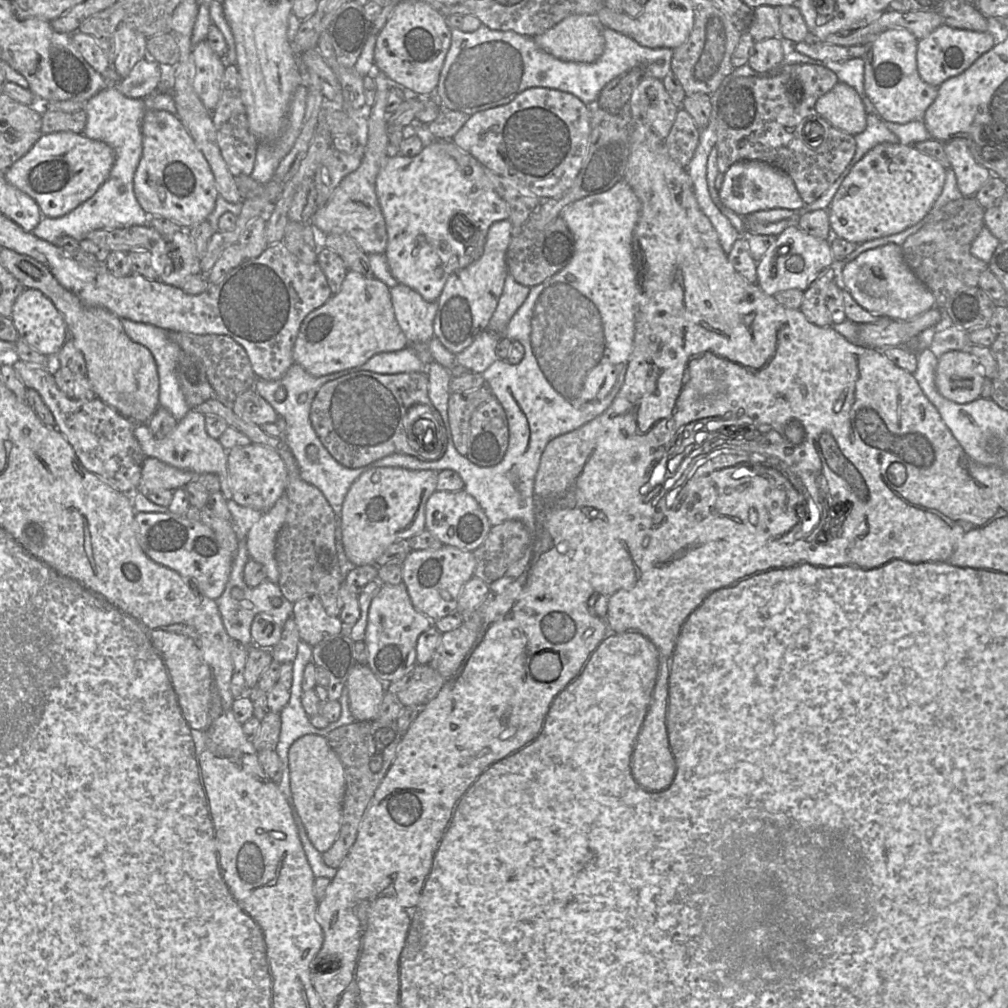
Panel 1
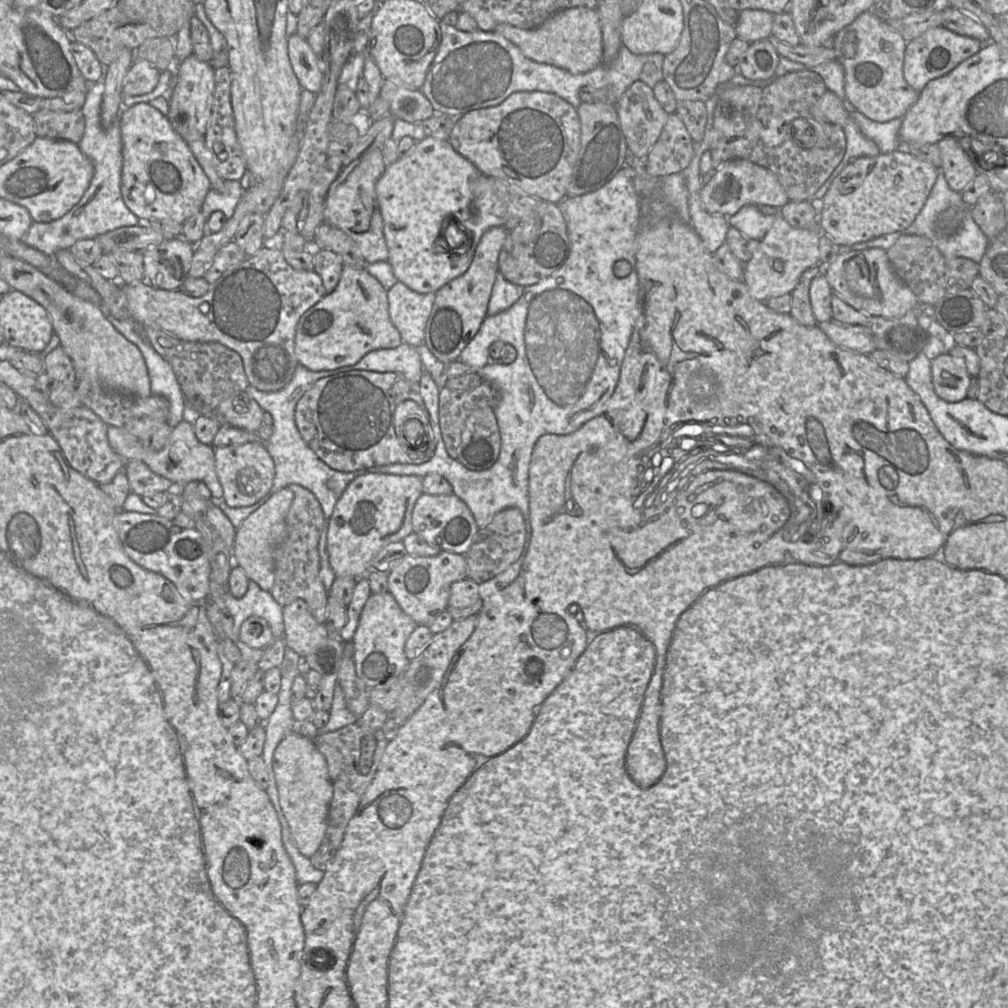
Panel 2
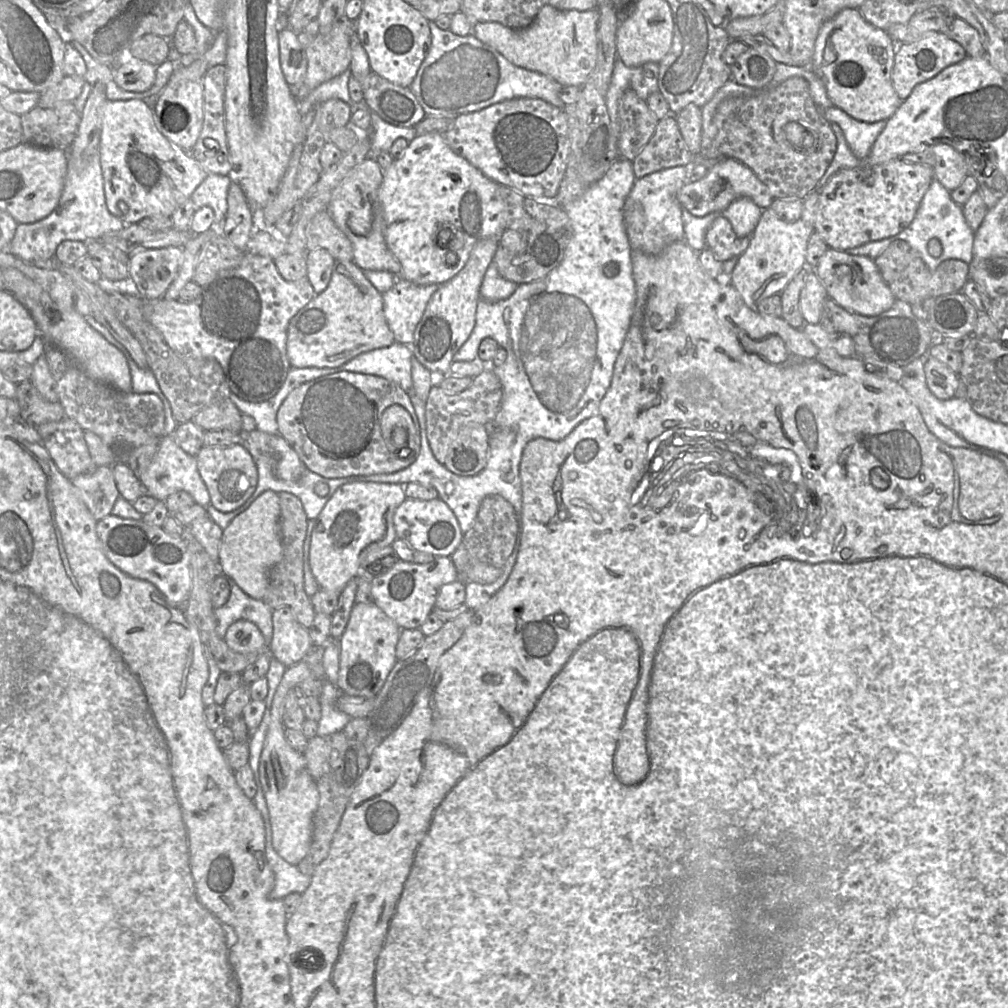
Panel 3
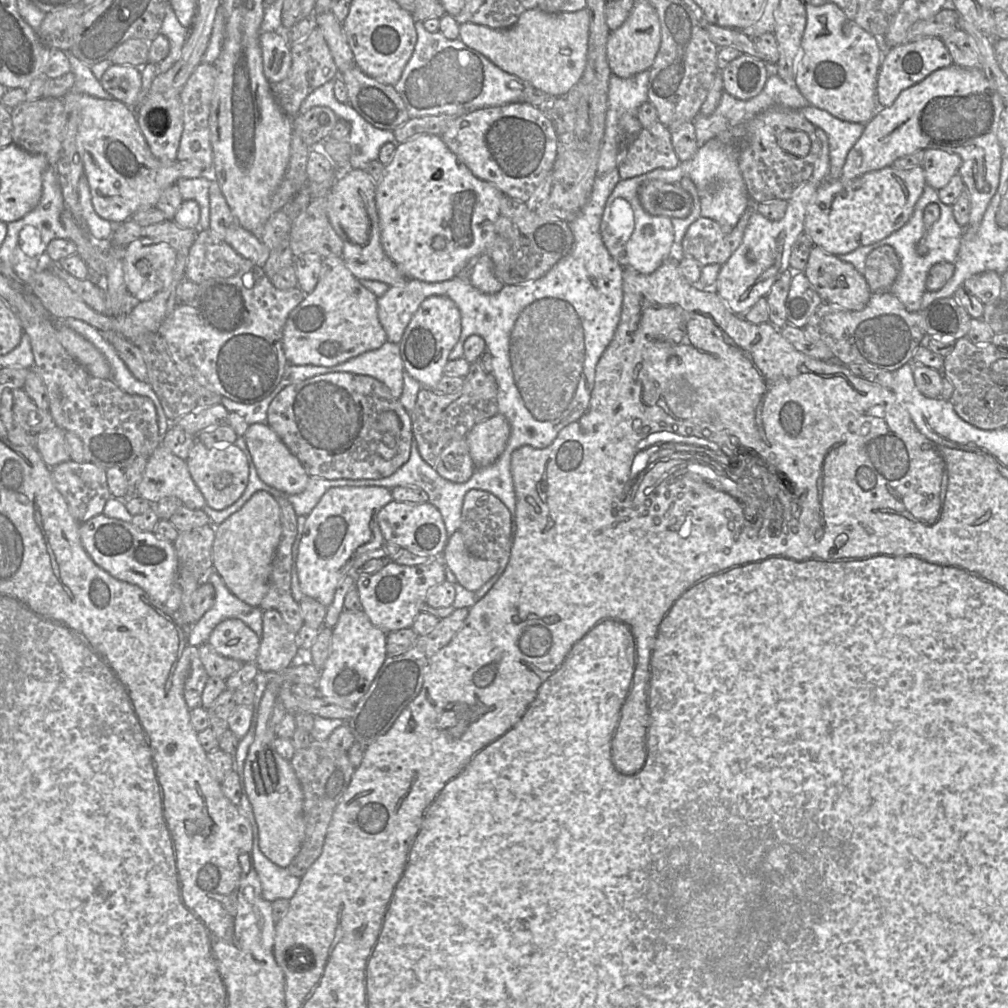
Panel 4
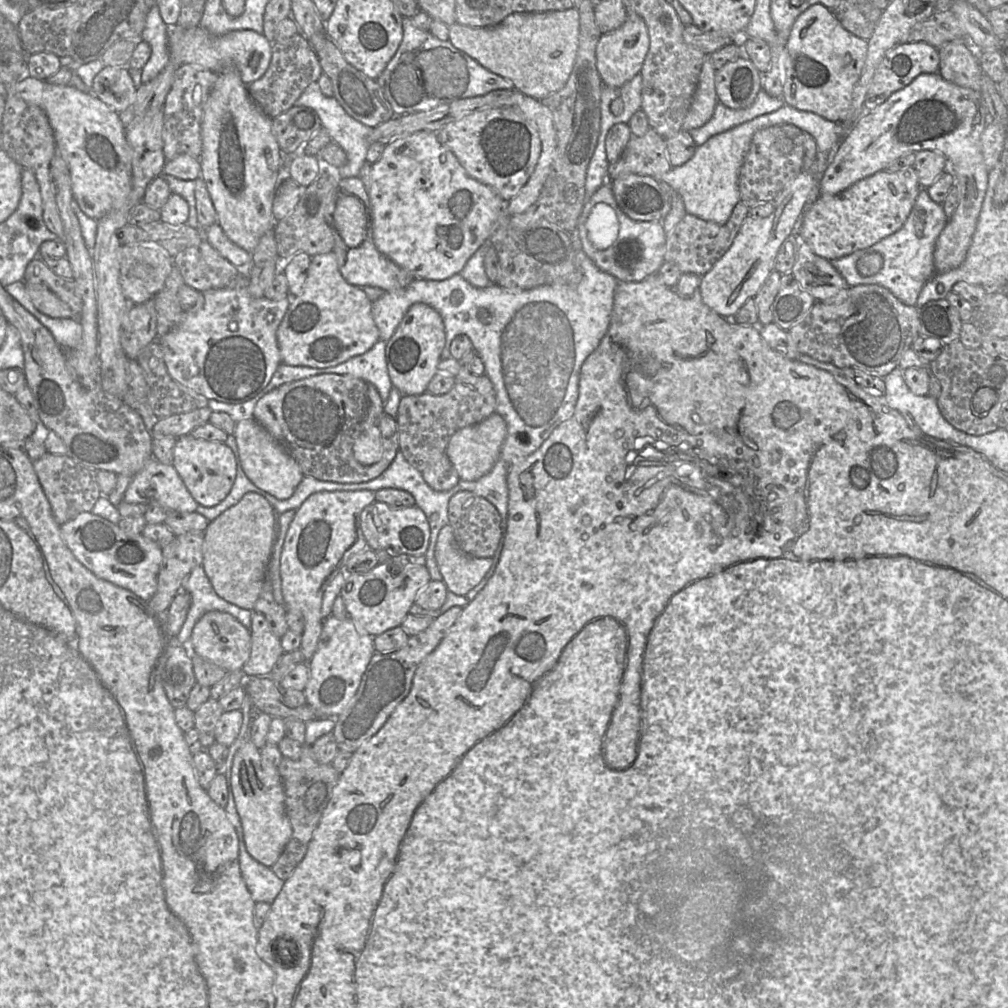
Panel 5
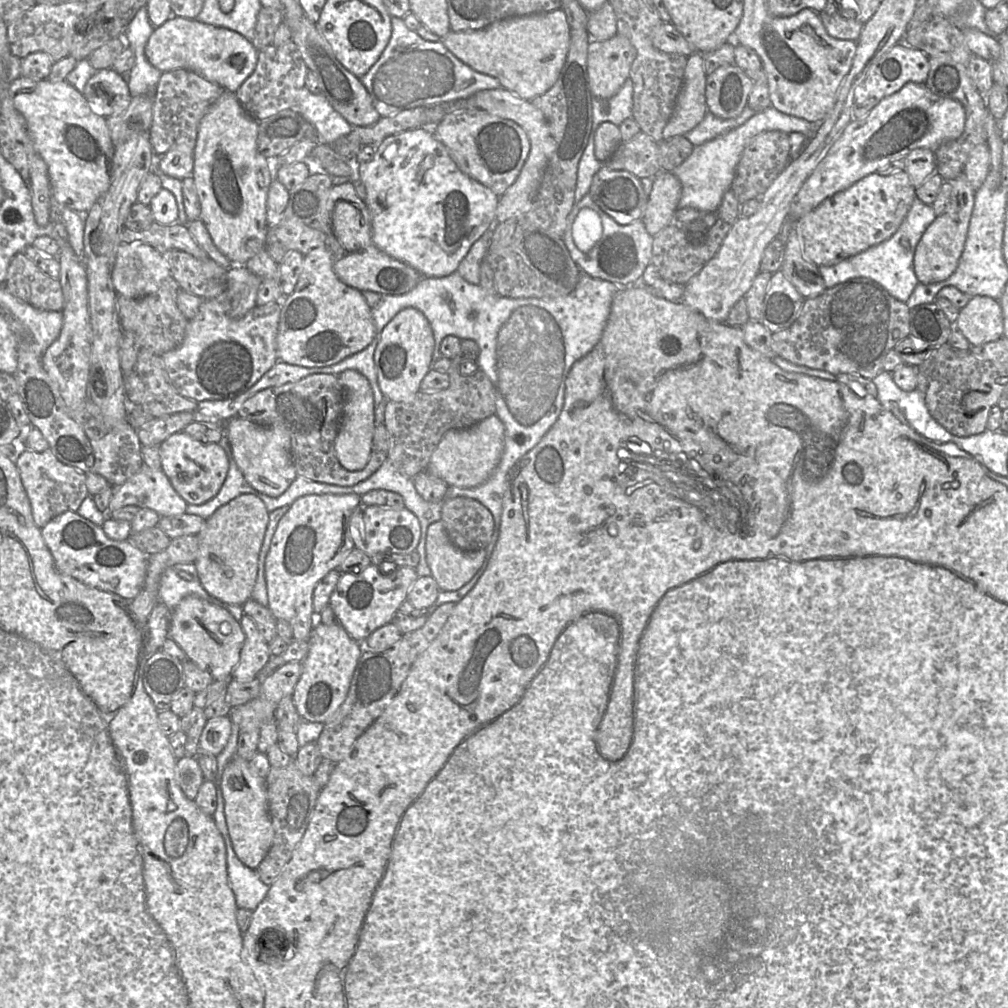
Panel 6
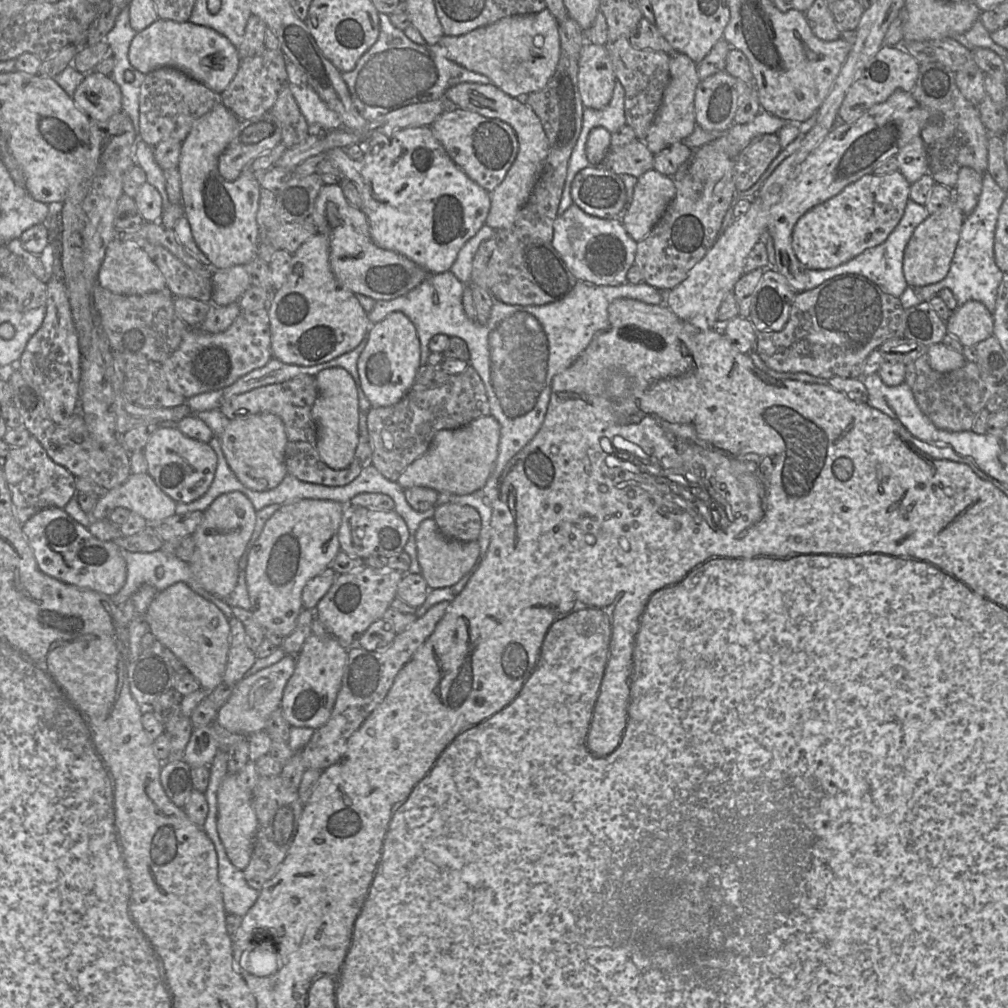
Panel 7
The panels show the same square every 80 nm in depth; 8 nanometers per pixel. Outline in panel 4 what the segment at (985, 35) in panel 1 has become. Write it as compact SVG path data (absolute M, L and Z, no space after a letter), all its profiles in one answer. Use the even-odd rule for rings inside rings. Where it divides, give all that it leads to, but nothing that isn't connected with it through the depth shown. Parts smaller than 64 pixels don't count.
M920 38L889 49L884 54L877 78L878 106L880 109L891 106L902 91L921 82L934 71L951 65L951 55L941 38Z

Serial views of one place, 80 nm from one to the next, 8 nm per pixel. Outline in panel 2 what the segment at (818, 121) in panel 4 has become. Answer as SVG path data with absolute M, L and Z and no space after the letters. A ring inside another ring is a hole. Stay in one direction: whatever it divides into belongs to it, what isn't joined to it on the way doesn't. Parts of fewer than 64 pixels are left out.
M852 107L850 117L861 132L876 143L881 153L890 153L898 150L898 147L901 145L899 130L902 118L896 118L887 122L876 122L865 117Z

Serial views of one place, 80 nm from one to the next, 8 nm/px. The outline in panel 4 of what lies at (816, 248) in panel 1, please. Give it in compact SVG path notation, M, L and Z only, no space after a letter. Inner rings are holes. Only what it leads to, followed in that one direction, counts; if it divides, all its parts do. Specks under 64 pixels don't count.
M809 180L788 200L787 210L780 220L769 220L753 212L745 228L740 246L720 266L714 291L736 315L744 315L761 298L766 298L774 282L789 270L792 247L804 232L805 219L810 205L814 202L818 185Z

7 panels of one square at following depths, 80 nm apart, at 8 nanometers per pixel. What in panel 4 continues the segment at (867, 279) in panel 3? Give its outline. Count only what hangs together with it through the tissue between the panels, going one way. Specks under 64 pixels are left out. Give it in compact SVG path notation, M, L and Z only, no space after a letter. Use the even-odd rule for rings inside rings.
M817 246L812 248L803 273L823 303L828 303L846 310L862 310L867 305L873 293L863 274L851 263L842 261L839 256L827 253Z

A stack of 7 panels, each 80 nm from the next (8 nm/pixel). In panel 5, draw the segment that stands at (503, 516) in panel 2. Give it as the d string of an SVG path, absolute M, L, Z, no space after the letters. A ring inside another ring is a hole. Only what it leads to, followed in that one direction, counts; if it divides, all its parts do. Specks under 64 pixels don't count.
M469 491L458 492L449 501L448 519L457 545L465 554L475 558L494 557L501 543L502 519L492 503Z

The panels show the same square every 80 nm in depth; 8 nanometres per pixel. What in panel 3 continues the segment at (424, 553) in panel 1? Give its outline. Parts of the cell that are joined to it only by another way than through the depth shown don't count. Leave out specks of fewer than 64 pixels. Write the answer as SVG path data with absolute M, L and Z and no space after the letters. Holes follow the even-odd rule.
M439 556L428 563L396 562L386 573L371 580L370 600L401 629L419 628L435 608L440 587L460 579L450 556Z

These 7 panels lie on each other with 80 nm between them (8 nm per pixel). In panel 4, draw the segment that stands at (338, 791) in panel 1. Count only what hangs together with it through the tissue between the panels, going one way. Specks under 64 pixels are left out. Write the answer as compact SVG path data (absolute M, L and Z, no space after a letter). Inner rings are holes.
M259 715L255 725L255 739L245 756L240 774L244 795L252 810L254 837L261 852L274 864L287 868L298 855L305 838L303 818L303 791L290 760L283 758L274 748L278 724L265 723Z

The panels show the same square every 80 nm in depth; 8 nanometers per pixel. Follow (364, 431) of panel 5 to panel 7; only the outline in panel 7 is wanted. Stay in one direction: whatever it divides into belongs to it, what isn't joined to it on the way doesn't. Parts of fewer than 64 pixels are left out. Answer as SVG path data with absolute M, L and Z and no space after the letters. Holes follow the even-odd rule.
M330 368L316 376L318 397L311 416L317 430L317 451L321 460L331 469L347 468L353 461L359 443L359 384L343 368Z

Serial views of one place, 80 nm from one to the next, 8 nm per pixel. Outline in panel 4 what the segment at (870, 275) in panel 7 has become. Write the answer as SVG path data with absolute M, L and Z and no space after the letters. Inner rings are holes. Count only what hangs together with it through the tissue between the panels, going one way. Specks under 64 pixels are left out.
M926 185L909 221L901 229L883 240L838 256L842 261L851 263L863 274L866 258L873 250L886 245L893 247L900 259L900 270L889 292L899 299L907 311L919 312L922 311L921 301L926 291L925 283L930 269L936 264L955 263L958 260L963 233L964 228L953 217L952 206L943 204L938 197L938 191ZM932 204L938 205L940 215L931 226L926 227L924 213L927 206Z

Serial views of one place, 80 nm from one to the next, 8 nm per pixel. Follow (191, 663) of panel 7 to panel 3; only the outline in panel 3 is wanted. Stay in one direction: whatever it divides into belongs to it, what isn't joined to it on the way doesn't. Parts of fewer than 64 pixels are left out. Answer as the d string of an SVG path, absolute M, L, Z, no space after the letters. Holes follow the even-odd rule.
M238 620L226 630L223 640L227 646L238 653L259 653L267 649L267 641L253 622Z

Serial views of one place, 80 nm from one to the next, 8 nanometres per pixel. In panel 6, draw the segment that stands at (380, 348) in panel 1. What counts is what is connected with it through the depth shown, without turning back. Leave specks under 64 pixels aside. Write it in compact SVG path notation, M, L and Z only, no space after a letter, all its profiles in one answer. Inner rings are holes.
M326 245L312 249L304 255L295 290L284 296L276 334L276 350L279 361L306 368L334 365L361 351L376 338L376 327L370 308L362 292L344 284L332 267L332 256Z

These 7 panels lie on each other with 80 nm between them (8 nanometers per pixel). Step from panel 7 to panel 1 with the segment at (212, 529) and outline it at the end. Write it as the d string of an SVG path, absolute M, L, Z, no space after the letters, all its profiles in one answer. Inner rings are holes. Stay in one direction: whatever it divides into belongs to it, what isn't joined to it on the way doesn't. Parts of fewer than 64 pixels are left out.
M285 492L270 510L262 514L246 537L250 559L264 567L266 580L272 583L278 583L279 580L275 549L279 532L285 522L288 504L289 500Z

